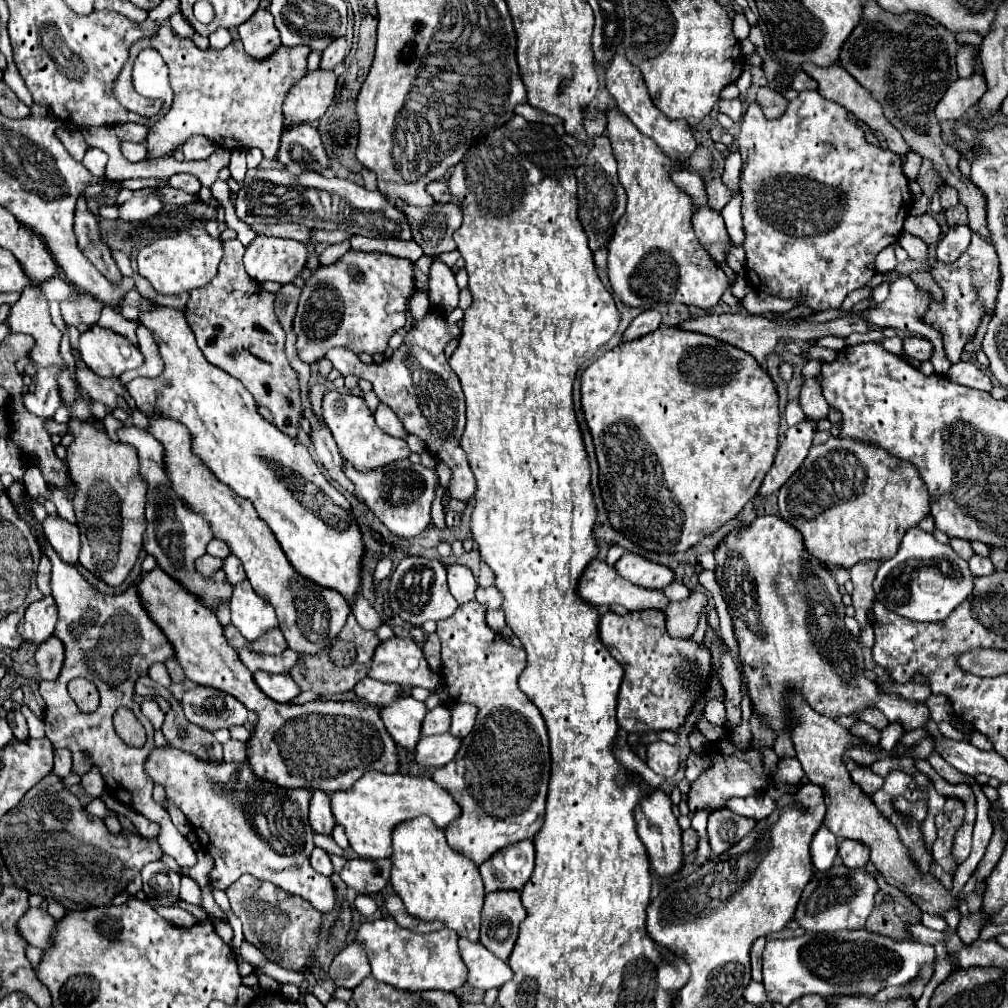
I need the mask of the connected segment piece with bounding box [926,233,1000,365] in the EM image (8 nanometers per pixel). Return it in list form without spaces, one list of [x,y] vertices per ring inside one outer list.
[[[978,233],[972,235],[970,247],[964,251],[964,257],[956,259],[954,263],[934,263],[934,279],[944,291],[944,305],[932,303],[930,311],[926,313],[926,323],[940,327],[944,339],[944,353],[946,359],[954,365],[960,361],[962,349],[968,343],[970,335],[976,333],[982,313],[994,311],[994,299],[1000,287],[1000,269],[998,269],[998,255],[996,249],[990,247],[986,239]]]

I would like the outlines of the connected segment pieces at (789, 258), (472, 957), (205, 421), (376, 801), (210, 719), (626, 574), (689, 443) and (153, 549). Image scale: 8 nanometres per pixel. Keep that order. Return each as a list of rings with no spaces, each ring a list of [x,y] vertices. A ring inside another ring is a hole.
[[[802,91],[794,101],[790,101],[788,109],[784,115],[780,115],[778,119],[766,119],[762,109],[756,103],[750,103],[742,123],[740,123],[740,131],[736,137],[736,145],[740,147],[742,153],[742,171],[740,171],[740,187],[742,187],[742,219],[744,219],[744,251],[746,251],[746,261],[748,261],[748,279],[750,285],[756,291],[768,293],[768,295],[776,295],[776,297],[800,297],[806,295],[808,299],[804,301],[806,307],[812,307],[814,311],[828,311],[828,309],[838,309],[842,305],[842,301],[846,299],[846,295],[854,289],[866,287],[866,283],[876,275],[876,265],[874,265],[874,257],[886,247],[896,243],[896,239],[900,237],[902,229],[904,229],[904,221],[910,215],[910,207],[912,207],[912,199],[910,199],[910,191],[908,191],[908,179],[902,171],[902,157],[892,153],[890,149],[882,149],[882,147],[874,147],[864,139],[864,131],[860,131],[858,127],[854,127],[854,123],[850,123],[846,109],[840,107],[838,103],[824,99],[818,91]]]
[[[458,939],[462,961],[468,967],[468,983],[476,989],[488,991],[498,989],[512,979],[510,965],[496,957],[492,951],[482,947],[482,943],[470,943],[468,939]]]
[[[152,303],[146,311],[140,313],[138,321],[154,335],[160,357],[164,361],[164,371],[156,379],[134,379],[124,385],[130,397],[136,401],[138,409],[146,417],[150,417],[152,411],[160,411],[184,423],[192,433],[194,453],[202,461],[206,461],[206,465],[222,483],[228,483],[240,497],[252,501],[258,515],[276,535],[292,567],[296,567],[296,571],[302,573],[306,579],[322,587],[336,589],[348,603],[352,603],[360,583],[360,557],[364,553],[364,545],[358,523],[354,527],[354,515],[346,497],[322,475],[304,445],[262,419],[250,391],[238,379],[206,361],[206,357],[196,345],[194,333],[186,323],[184,311]]]
[[[378,771],[366,773],[350,789],[338,791],[330,799],[334,819],[344,825],[346,837],[354,853],[362,859],[384,859],[392,855],[392,831],[402,821],[414,819],[418,815],[428,815],[438,829],[446,829],[454,819],[462,815],[460,805],[454,797],[436,785],[430,777],[414,775],[386,775]]]
[[[196,685],[186,691],[182,697],[182,709],[190,723],[204,727],[206,731],[248,723],[248,709],[232,695],[212,687]]]
[[[624,553],[616,561],[614,569],[620,577],[644,589],[664,589],[674,581],[674,573],[668,567],[646,561],[636,553]]]
[[[660,327],[652,335],[644,335],[642,339],[634,339],[632,343],[622,343],[620,347],[600,355],[584,373],[580,381],[580,395],[582,395],[582,413],[586,425],[592,433],[596,459],[600,465],[600,489],[602,501],[608,513],[608,521],[612,529],[634,541],[636,545],[644,547],[646,551],[656,553],[684,553],[692,545],[700,543],[704,537],[712,535],[720,529],[726,521],[734,519],[758,493],[766,471],[770,471],[776,447],[778,447],[778,393],[776,385],[772,383],[770,375],[762,371],[758,361],[748,355],[746,351],[722,343],[714,337],[706,337],[700,333],[680,331],[674,327]]]
[[[120,425],[118,427],[118,439],[124,443],[130,443],[138,451],[140,459],[140,475],[148,483],[148,503],[146,503],[146,533],[144,533],[144,551],[146,555],[156,557],[158,567],[170,575],[176,583],[180,583],[188,593],[192,593],[196,599],[202,601],[204,607],[216,611],[222,607],[222,603],[228,603],[232,597],[232,585],[228,581],[214,581],[210,577],[204,577],[196,571],[196,559],[206,553],[208,543],[212,541],[210,525],[200,517],[194,515],[188,507],[182,505],[182,501],[170,491],[164,467],[162,467],[162,445],[154,441],[150,433],[146,433],[140,427],[134,425]]]

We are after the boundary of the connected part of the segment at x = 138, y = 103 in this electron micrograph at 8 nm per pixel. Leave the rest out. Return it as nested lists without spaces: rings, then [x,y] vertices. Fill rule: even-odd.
[[[160,25],[156,39],[138,41],[130,47],[130,57],[116,81],[114,93],[118,101],[128,109],[142,117],[154,117],[164,101],[162,99],[146,99],[136,93],[132,85],[132,71],[134,59],[142,49],[156,49],[168,69],[170,69],[170,83],[174,89],[174,103],[170,111],[150,129],[148,133],[148,151],[150,157],[170,155],[178,149],[188,137],[204,135],[212,143],[224,149],[250,149],[258,147],[266,159],[276,155],[278,139],[284,125],[284,111],[282,103],[286,91],[306,75],[306,57],[310,47],[286,47],[280,45],[272,55],[266,59],[254,59],[244,53],[240,41],[232,41],[224,49],[198,49],[192,39],[184,39],[172,35],[168,25]]]

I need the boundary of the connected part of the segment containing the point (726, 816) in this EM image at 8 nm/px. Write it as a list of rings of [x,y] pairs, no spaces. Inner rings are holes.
[[[730,809],[714,811],[708,817],[708,839],[710,847],[716,855],[730,849],[734,843],[738,843],[742,837],[746,837],[754,829],[756,821],[736,815]]]

